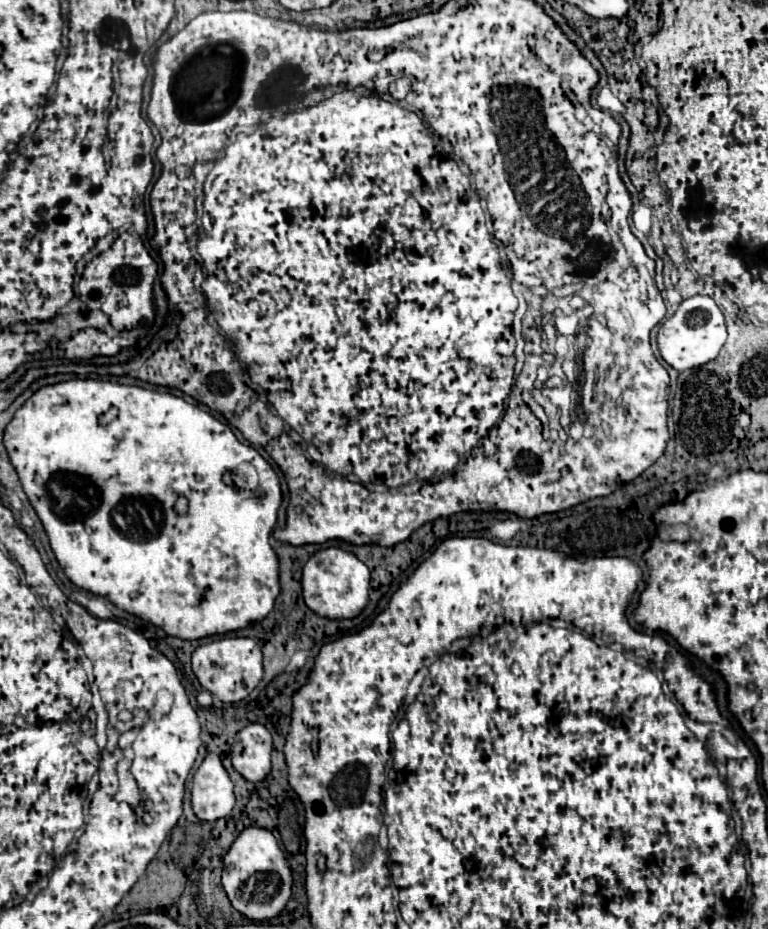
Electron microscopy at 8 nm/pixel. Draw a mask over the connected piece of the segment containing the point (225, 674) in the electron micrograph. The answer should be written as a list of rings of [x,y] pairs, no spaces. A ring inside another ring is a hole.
[[[227,636],[213,640],[209,644],[199,646],[193,652],[193,672],[199,684],[217,696],[221,702],[239,702],[251,694],[251,690],[261,682],[263,676],[263,662],[261,662],[261,648],[251,638]]]

